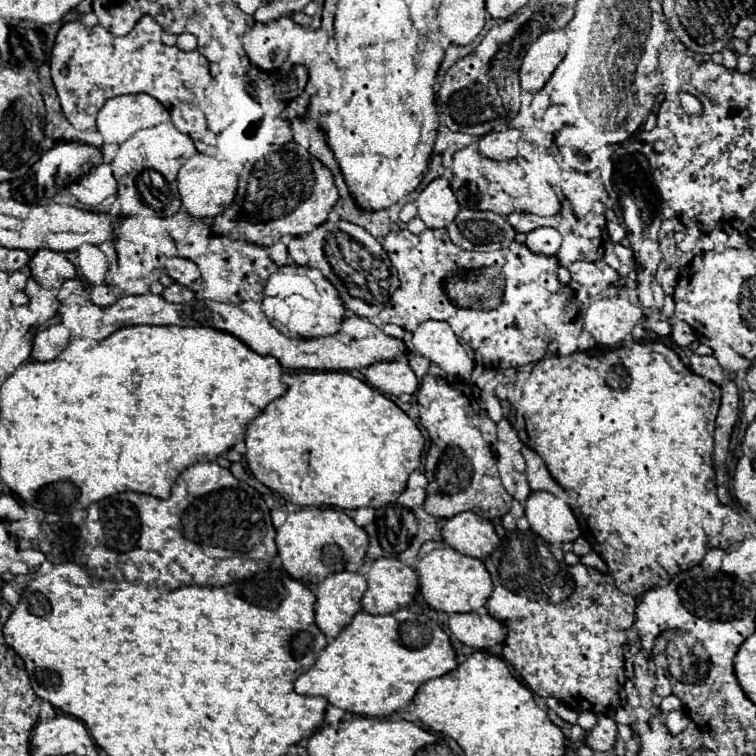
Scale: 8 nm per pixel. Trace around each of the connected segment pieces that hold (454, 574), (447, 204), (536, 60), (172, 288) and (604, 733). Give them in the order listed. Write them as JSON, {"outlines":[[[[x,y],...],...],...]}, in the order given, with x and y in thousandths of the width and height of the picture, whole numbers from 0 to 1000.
{"outlines":[[[[565,714],[552,733],[552,765],[560,794],[581,810],[628,810],[652,783],[652,772],[642,749],[618,733],[607,733],[586,714]]],[[[589,233],[567,241],[549,262],[552,286],[565,302],[589,302],[604,283],[604,265]]],[[[745,40],[718,42],[718,48],[713,48],[694,71],[689,87],[689,116],[702,124],[716,119],[745,79],[747,63],[750,48]]],[[[224,376],[224,378],[216,381],[213,392],[216,392],[221,399],[239,399],[239,384],[242,384],[242,378],[237,378],[237,376]]],[[[792,947],[787,960],[776,968],[776,987],[784,989],[786,995],[803,995],[813,984],[816,975],[816,959],[806,947]]]]}

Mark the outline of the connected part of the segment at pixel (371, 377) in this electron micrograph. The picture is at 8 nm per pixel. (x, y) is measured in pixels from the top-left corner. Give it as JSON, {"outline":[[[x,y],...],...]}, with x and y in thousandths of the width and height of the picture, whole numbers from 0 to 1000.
{"outline":[[[496,476],[483,487],[483,503],[520,524],[544,521],[552,513],[552,500],[538,484],[538,476]]]}

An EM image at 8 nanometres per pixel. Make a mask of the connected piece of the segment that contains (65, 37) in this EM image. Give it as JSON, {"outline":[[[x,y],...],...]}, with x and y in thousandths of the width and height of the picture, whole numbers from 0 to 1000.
{"outline":[[[189,21],[165,48],[149,48],[134,32],[115,37],[104,26],[86,29],[78,37],[67,69],[67,108],[78,124],[86,156],[102,172],[126,172],[131,143],[157,124],[194,122],[224,146],[231,138],[261,138],[258,122],[274,101],[274,77],[263,66],[245,69],[234,61],[218,61],[213,42],[213,34],[200,21]]]}

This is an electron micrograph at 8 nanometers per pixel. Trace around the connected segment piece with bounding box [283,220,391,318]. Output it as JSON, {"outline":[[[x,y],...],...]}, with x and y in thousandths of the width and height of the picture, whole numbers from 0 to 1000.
{"outline":[[[433,291],[414,307],[396,315],[374,315],[374,320],[390,349],[411,352],[427,362],[438,381],[448,386],[456,410],[475,421],[493,421],[512,405],[517,384],[517,354],[504,323],[483,302],[456,291]]]}

